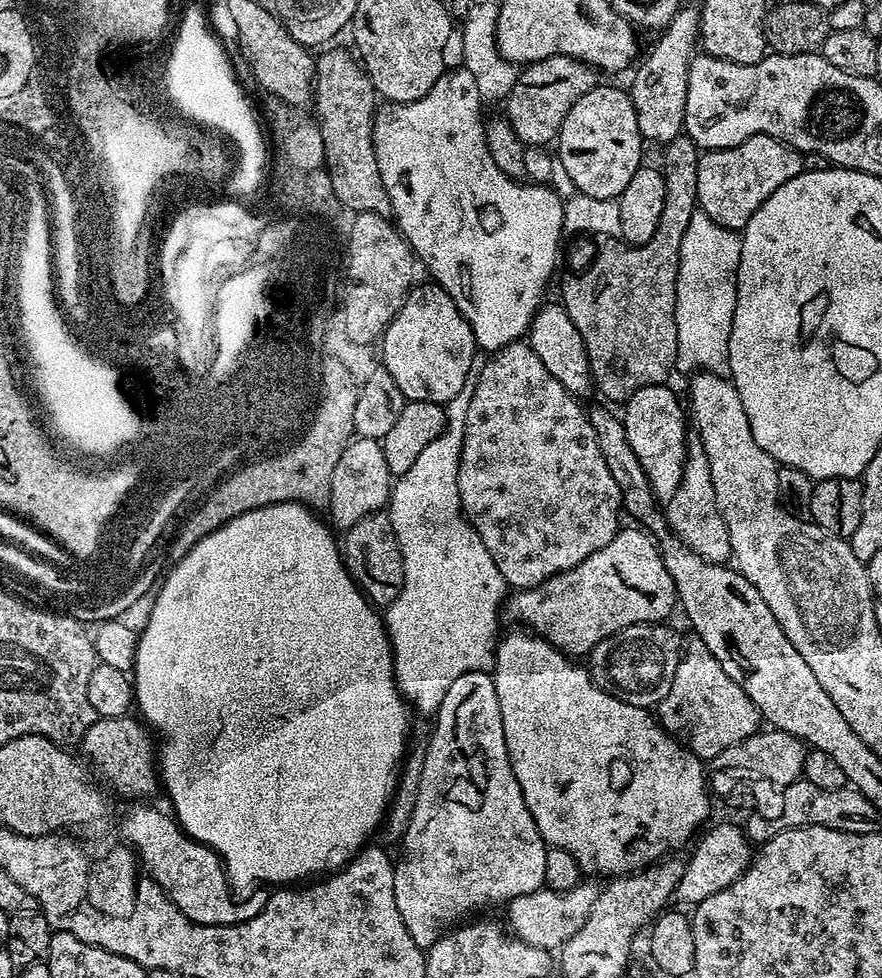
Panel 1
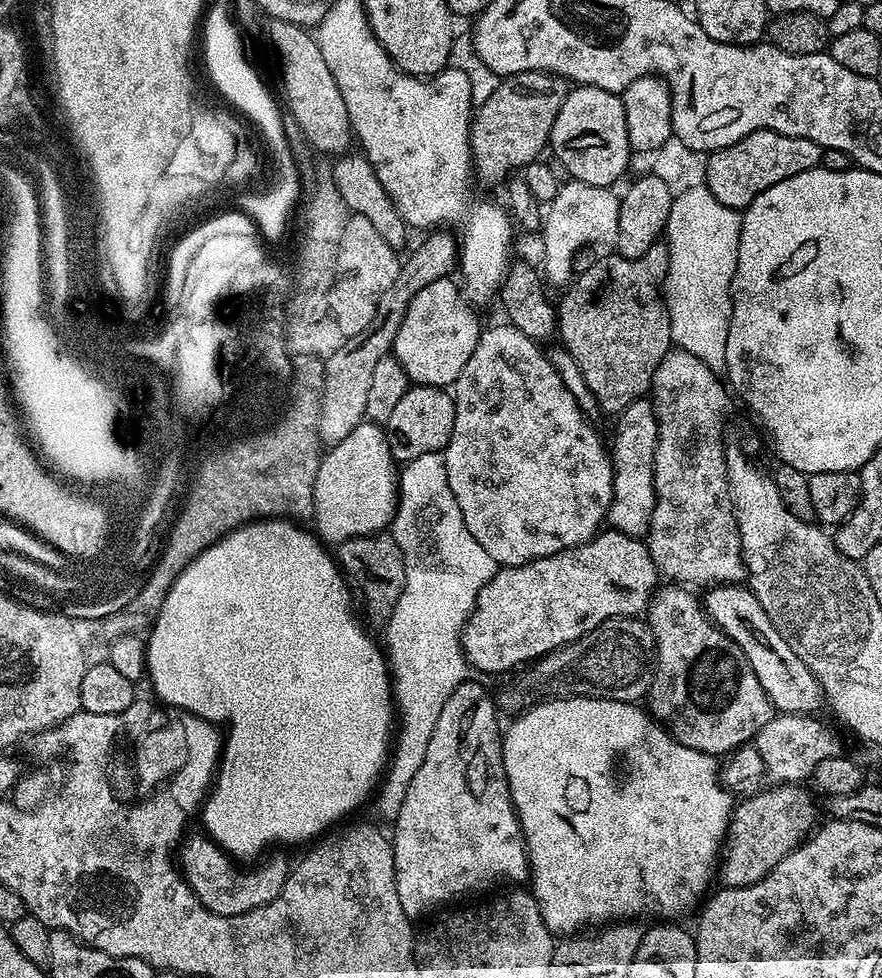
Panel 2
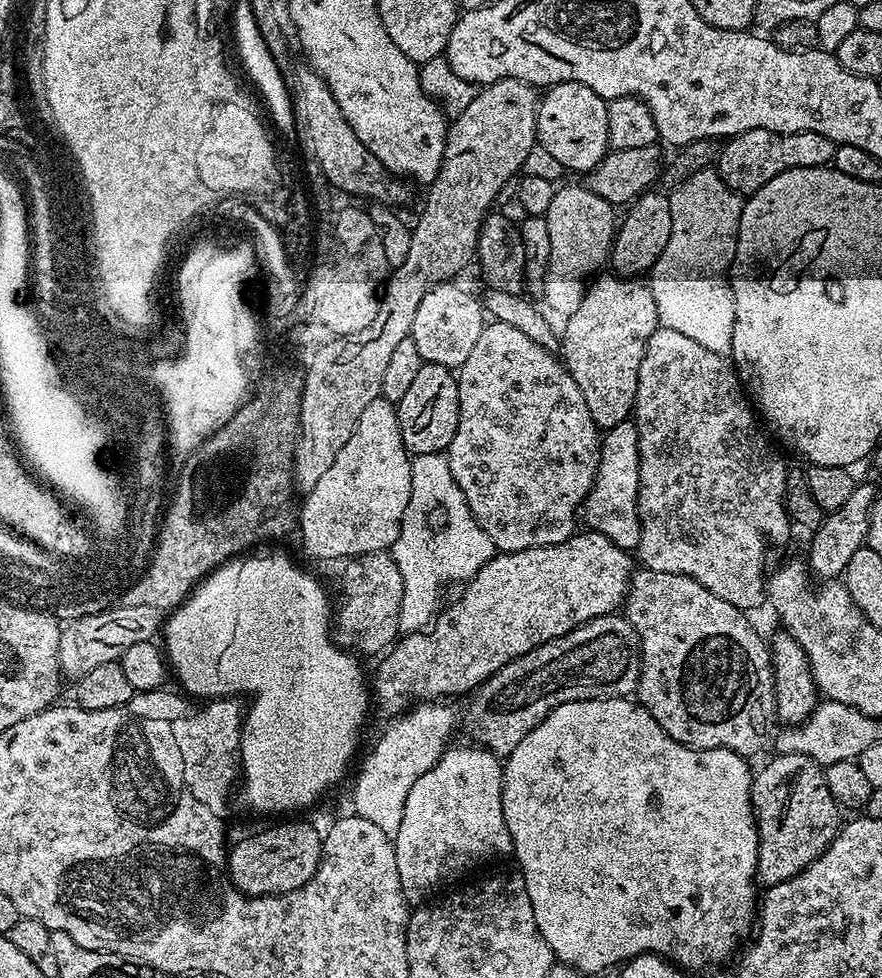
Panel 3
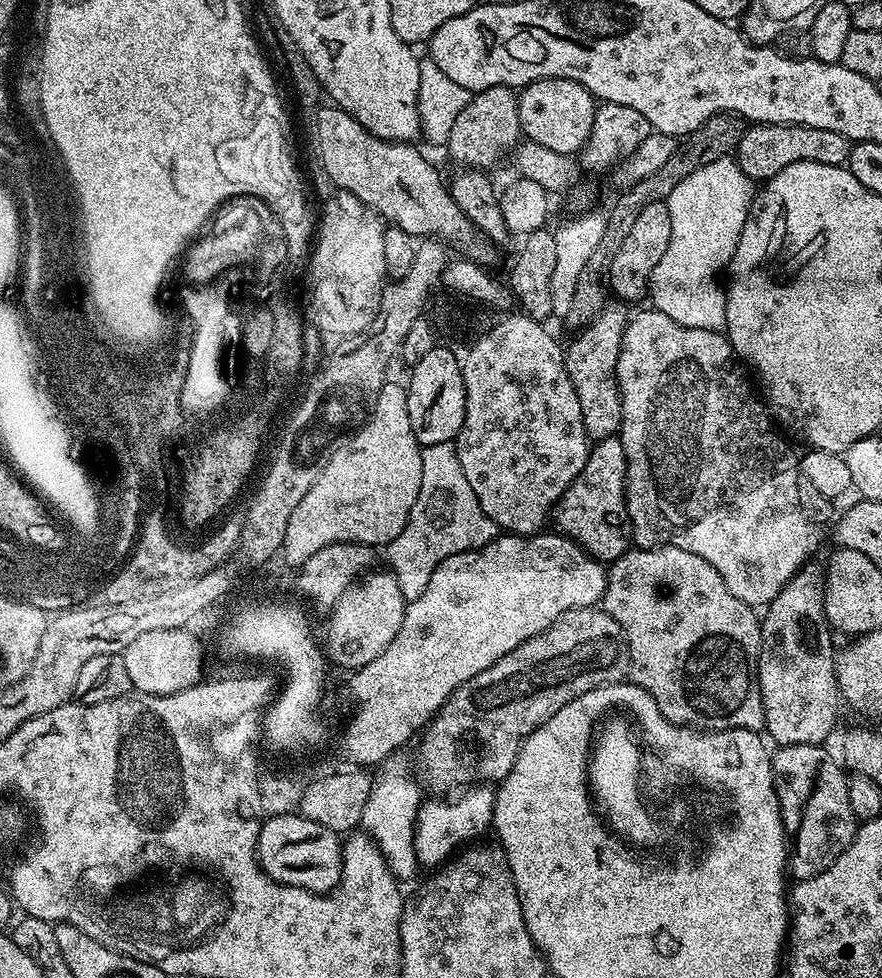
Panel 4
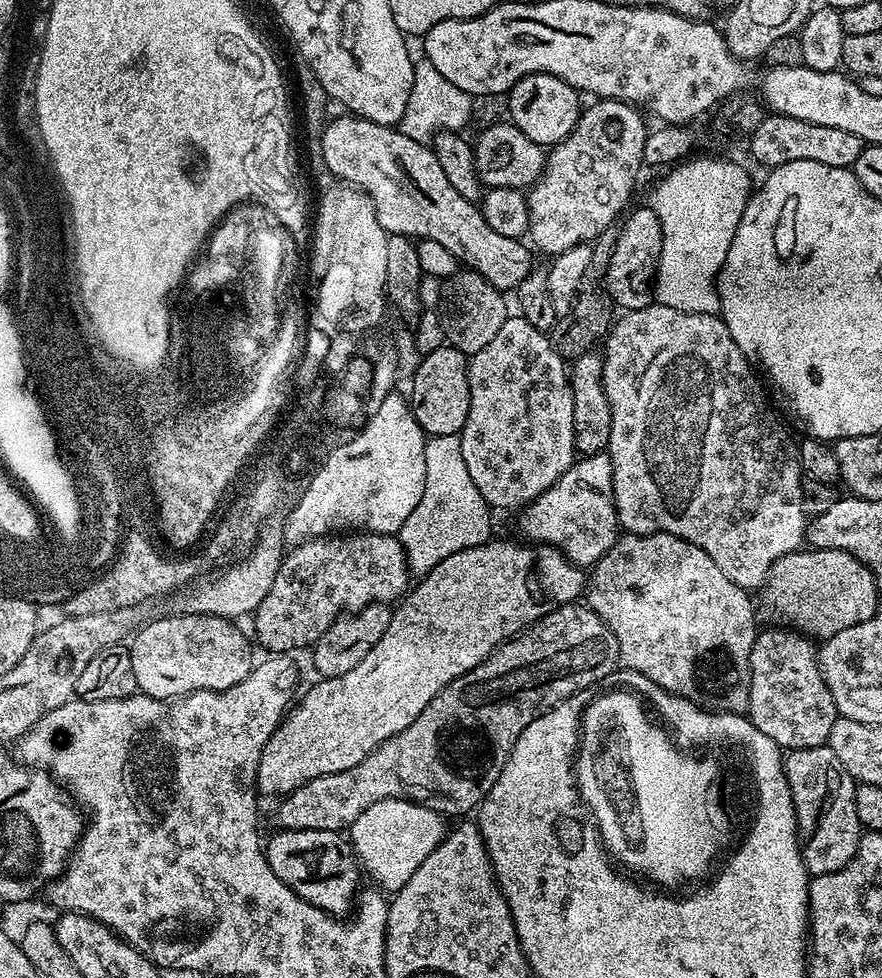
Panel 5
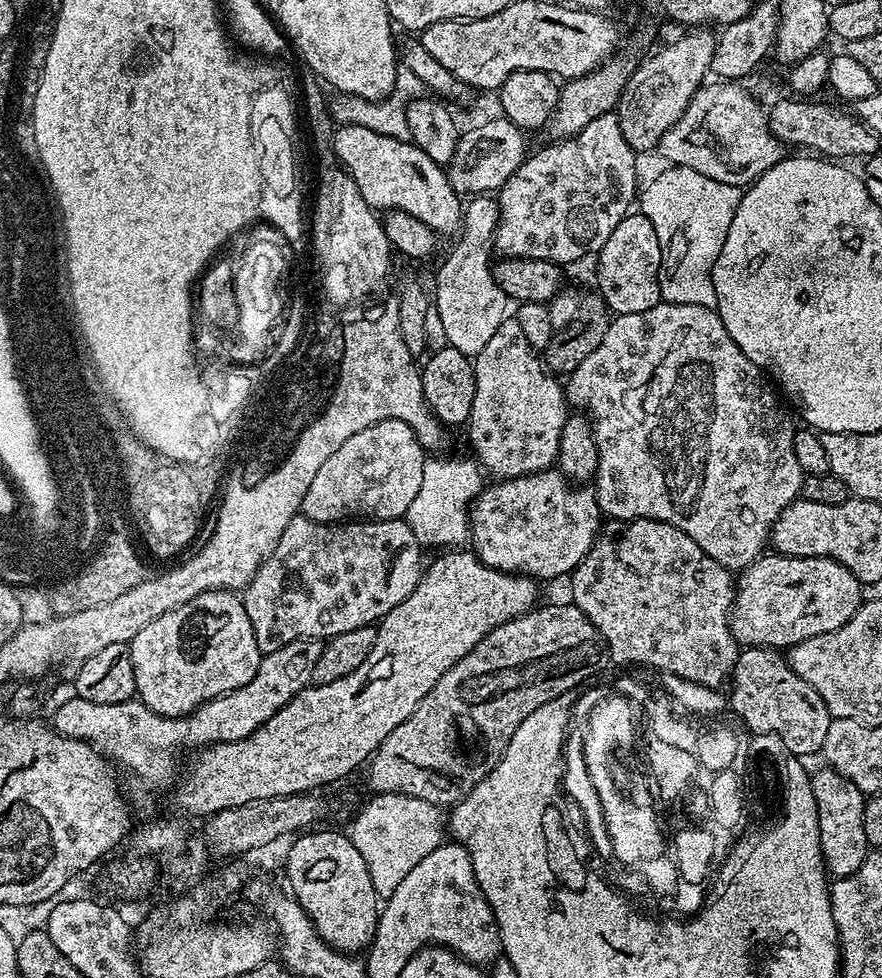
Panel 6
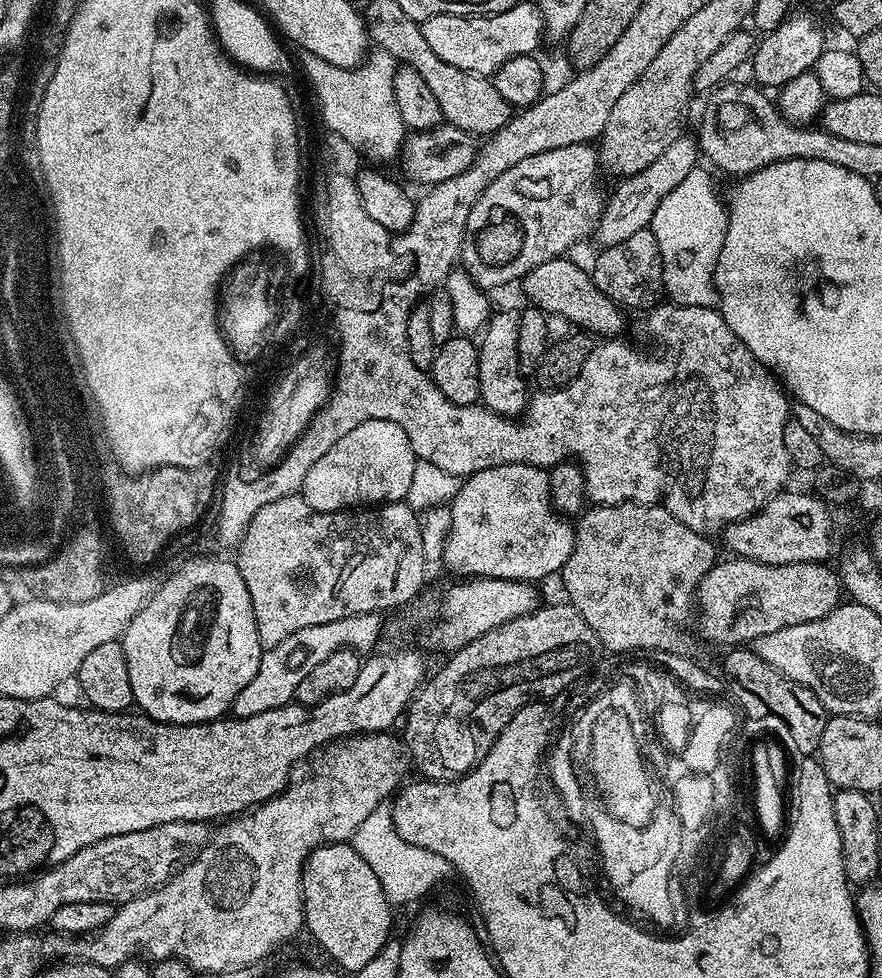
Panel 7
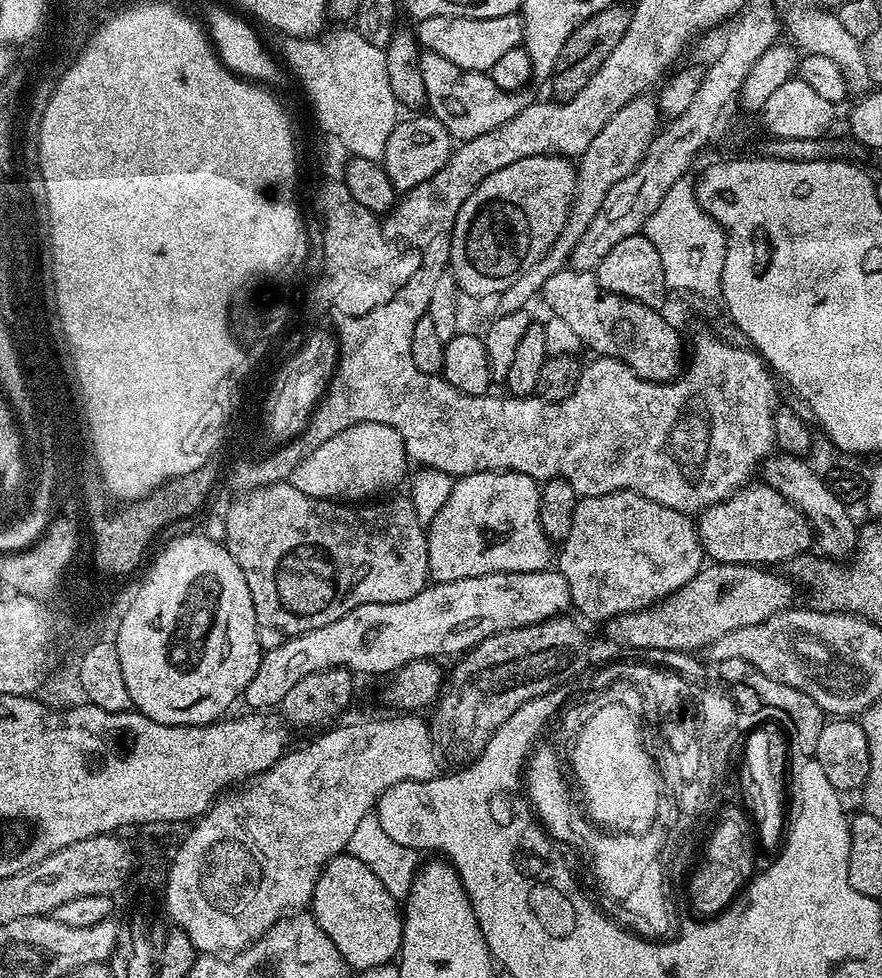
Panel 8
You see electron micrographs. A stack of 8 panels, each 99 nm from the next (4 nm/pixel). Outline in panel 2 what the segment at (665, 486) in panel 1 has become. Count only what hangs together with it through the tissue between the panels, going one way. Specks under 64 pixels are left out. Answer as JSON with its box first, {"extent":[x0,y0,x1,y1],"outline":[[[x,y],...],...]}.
{"extent":[607,399,658,537],"outline":[[[651,399],[630,402],[618,413],[616,437],[610,440],[612,457],[612,501],[608,507],[607,523],[627,536],[647,537],[648,523],[654,510],[654,450],[658,442],[658,422]]]}

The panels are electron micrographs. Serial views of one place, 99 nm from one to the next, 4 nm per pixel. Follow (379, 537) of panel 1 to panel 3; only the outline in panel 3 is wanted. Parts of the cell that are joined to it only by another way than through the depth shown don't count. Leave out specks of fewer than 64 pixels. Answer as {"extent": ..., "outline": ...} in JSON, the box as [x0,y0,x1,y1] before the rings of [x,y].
{"extent":[330,551,402,654],"outline":[[[391,551],[371,552],[351,557],[344,566],[344,581],[340,584],[340,592],[344,597],[340,600],[340,609],[334,612],[334,623],[330,628],[332,641],[345,652],[353,654],[383,653],[392,647],[400,632],[398,610],[402,606],[402,574],[398,574],[398,562],[392,557]]]}

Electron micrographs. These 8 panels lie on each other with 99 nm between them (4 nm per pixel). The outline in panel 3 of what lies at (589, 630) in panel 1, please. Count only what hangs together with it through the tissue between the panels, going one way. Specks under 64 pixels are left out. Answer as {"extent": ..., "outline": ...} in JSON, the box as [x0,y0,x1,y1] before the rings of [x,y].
{"extent":[374,530,634,718],"outline":[[[591,530],[577,531],[566,542],[558,542],[557,544],[542,546],[541,548],[527,548],[521,552],[501,552],[493,556],[490,562],[486,562],[486,566],[482,566],[482,570],[478,570],[476,575],[461,587],[464,589],[461,590],[460,597],[449,608],[444,606],[439,609],[434,621],[434,627],[431,630],[401,635],[393,643],[392,647],[383,653],[382,659],[384,661],[381,662],[380,669],[376,672],[376,692],[374,688],[375,707],[377,704],[388,715],[388,718],[395,718],[413,702],[432,702],[437,698],[448,698],[444,696],[462,695],[461,697],[463,697],[465,694],[475,690],[486,678],[490,678],[498,670],[502,670],[502,666],[506,666],[514,658],[534,650],[539,644],[547,644],[548,641],[558,638],[572,628],[577,628],[578,625],[590,622],[594,618],[615,613],[623,605],[628,594],[628,584],[632,580],[632,573],[634,571],[631,559],[633,560],[633,557],[625,549],[614,546],[614,542],[610,542],[610,538],[606,538],[602,534]]]}

